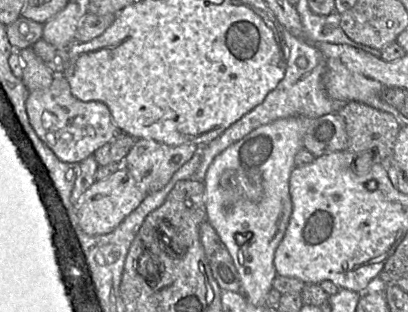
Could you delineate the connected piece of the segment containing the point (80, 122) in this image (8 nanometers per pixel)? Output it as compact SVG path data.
M55 74L52 84L46 89L31 91L26 101L30 124L38 137L63 162L80 163L95 151L118 137L122 132L113 122L111 112L106 104L99 101L83 102L71 92L70 85L63 74Z

